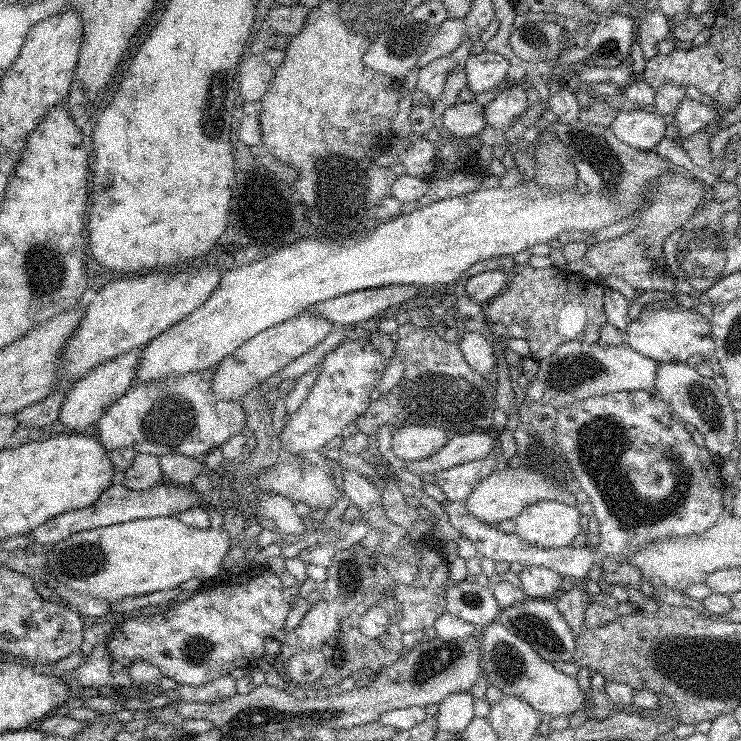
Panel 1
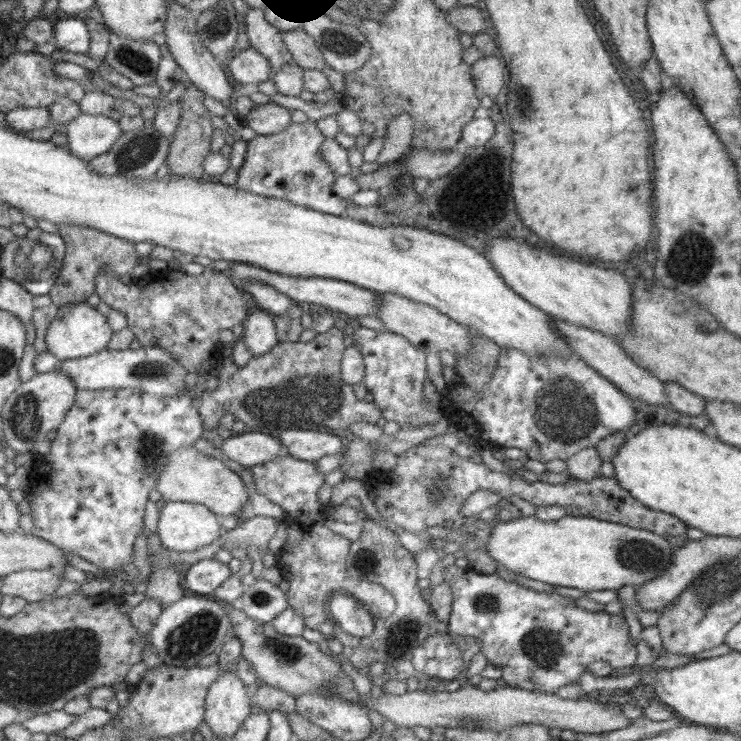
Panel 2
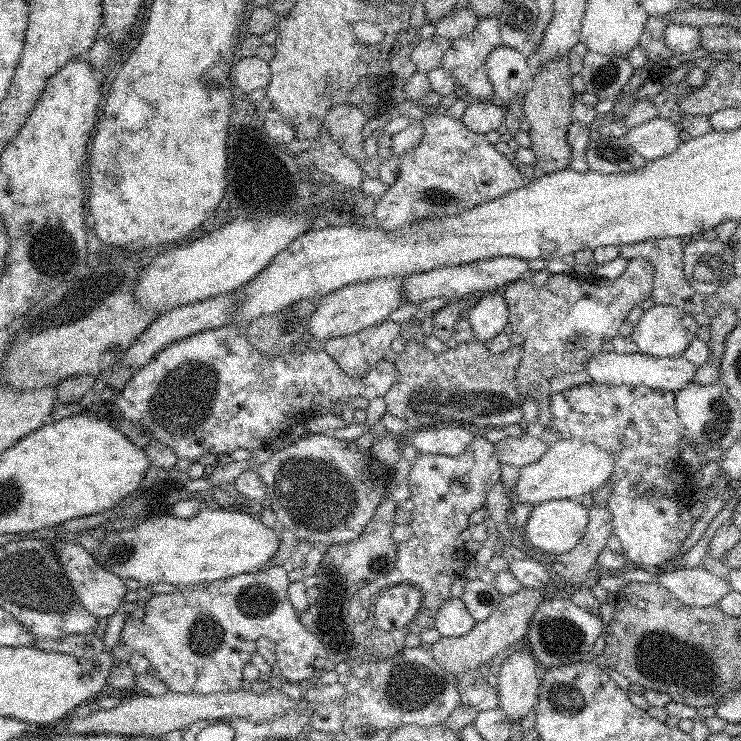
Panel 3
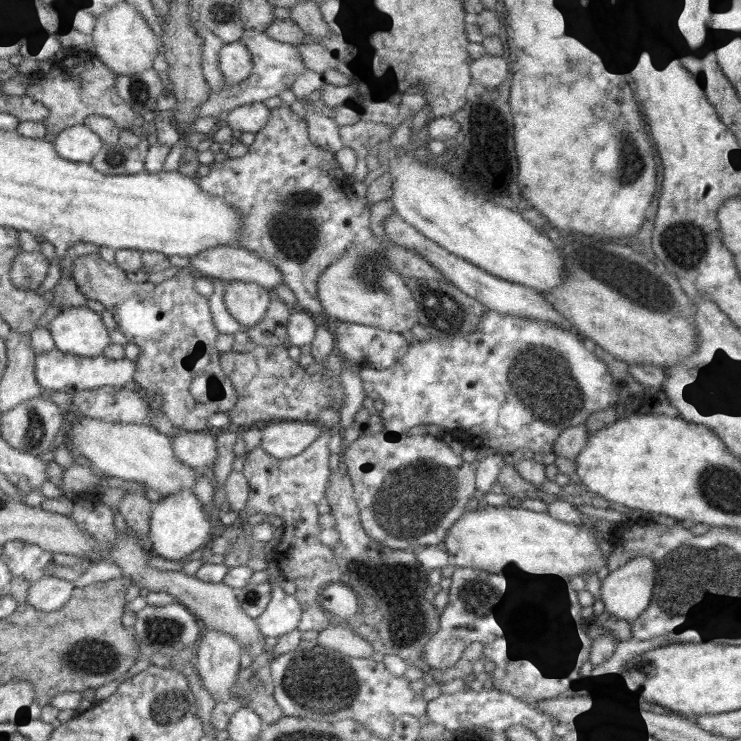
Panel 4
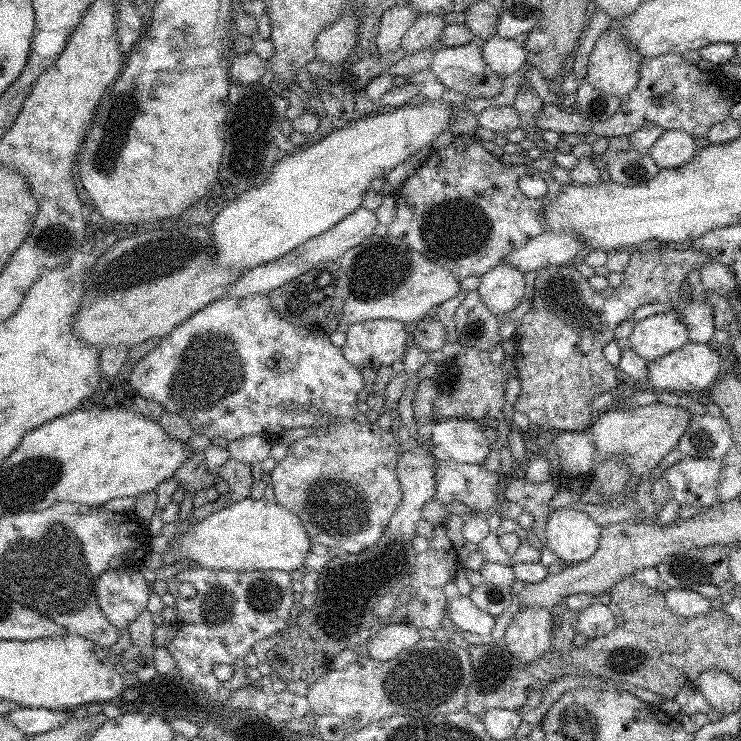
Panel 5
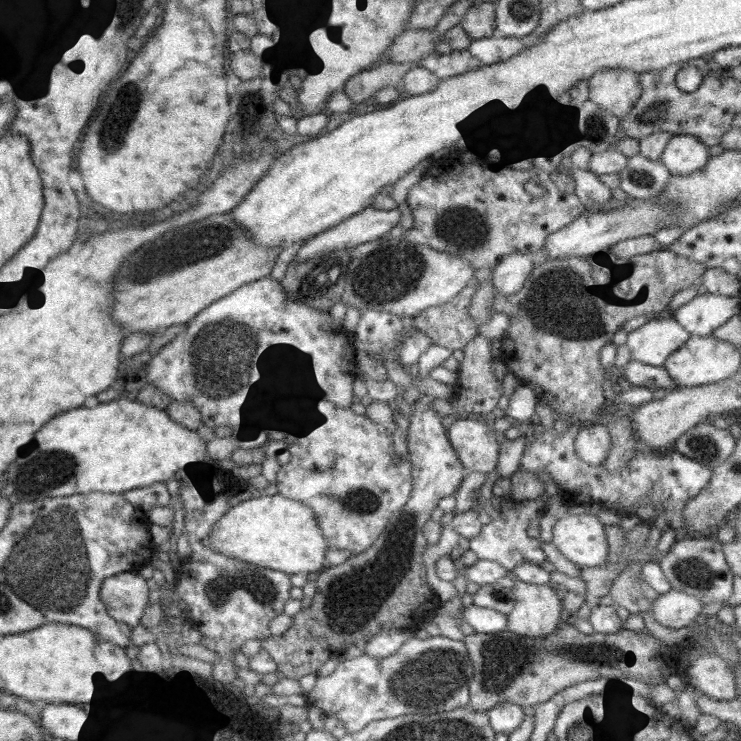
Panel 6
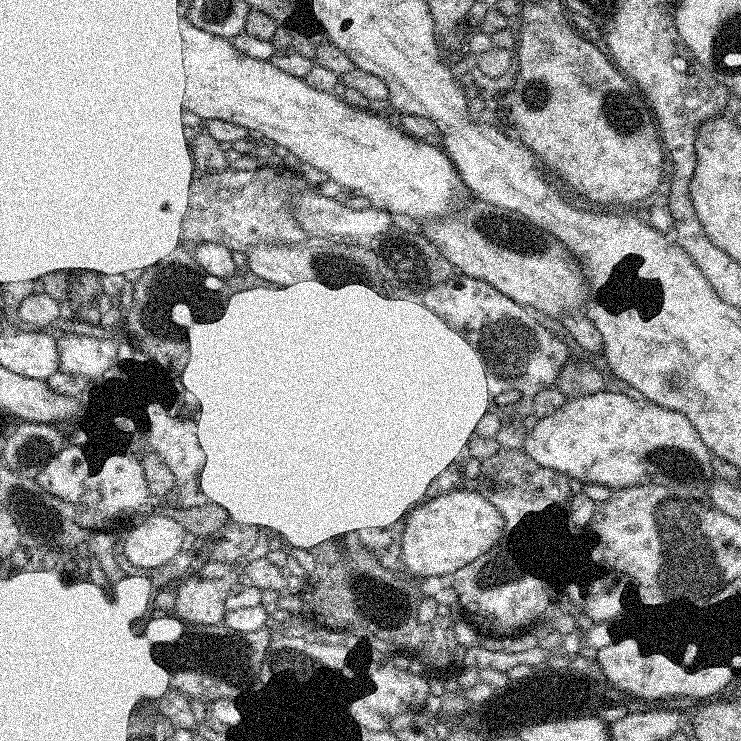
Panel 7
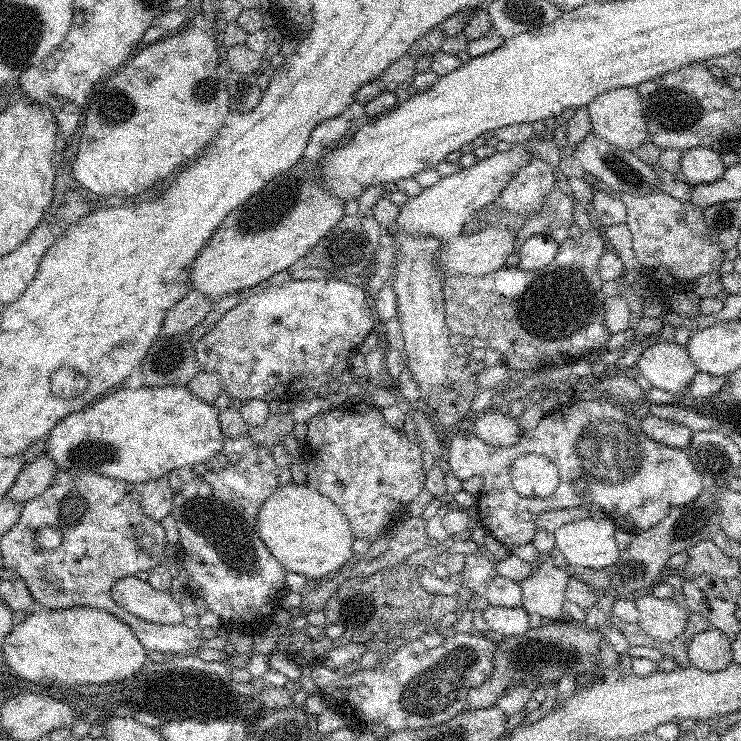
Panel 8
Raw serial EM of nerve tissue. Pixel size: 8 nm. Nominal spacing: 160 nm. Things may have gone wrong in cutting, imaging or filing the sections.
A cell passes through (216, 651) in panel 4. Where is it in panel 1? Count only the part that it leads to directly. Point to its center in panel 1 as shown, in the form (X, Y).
(515, 722)

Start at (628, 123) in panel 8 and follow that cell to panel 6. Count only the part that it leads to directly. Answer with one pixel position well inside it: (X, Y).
(616, 90)

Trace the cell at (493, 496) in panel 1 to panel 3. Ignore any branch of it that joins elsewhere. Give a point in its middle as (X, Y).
(571, 468)

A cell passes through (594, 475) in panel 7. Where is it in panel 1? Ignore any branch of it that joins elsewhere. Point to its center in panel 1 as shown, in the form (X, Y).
(17, 491)

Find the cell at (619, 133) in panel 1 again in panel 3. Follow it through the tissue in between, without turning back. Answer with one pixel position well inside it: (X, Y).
(655, 138)

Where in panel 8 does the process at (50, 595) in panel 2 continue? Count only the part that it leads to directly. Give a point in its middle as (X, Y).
(663, 620)

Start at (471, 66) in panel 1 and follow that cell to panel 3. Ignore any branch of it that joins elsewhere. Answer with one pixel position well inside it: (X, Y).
(509, 74)

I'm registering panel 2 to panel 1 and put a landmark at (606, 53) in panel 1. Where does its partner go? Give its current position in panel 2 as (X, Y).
(134, 53)

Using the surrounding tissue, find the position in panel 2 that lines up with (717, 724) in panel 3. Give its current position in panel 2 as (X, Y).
(23, 724)

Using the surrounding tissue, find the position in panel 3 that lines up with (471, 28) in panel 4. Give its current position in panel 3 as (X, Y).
(269, 28)

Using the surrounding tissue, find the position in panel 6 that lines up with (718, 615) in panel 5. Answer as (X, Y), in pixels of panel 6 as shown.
(718, 615)

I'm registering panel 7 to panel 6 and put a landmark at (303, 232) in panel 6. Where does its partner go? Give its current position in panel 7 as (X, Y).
(437, 232)

